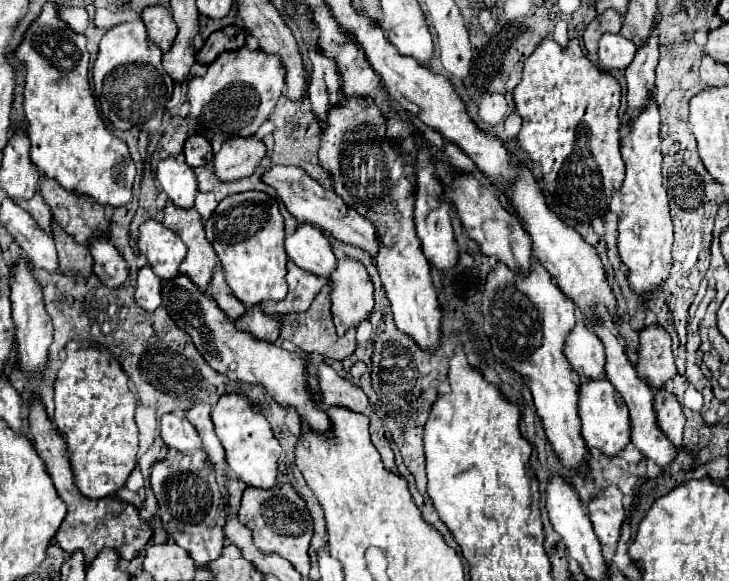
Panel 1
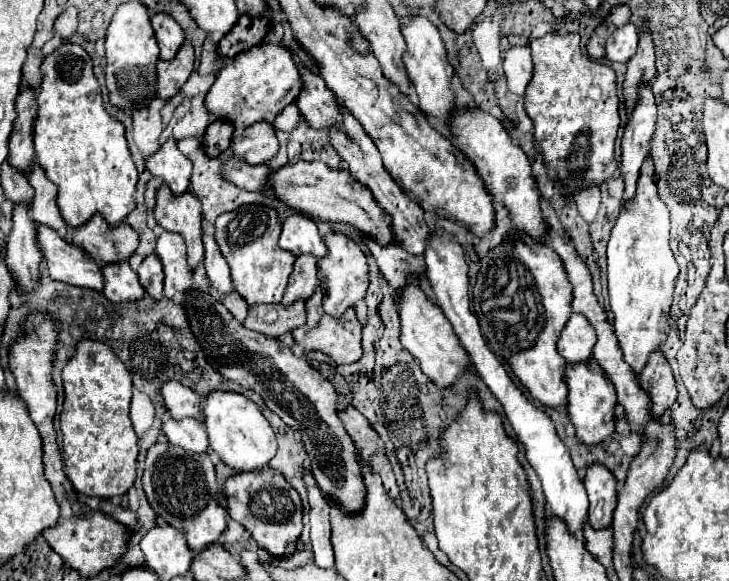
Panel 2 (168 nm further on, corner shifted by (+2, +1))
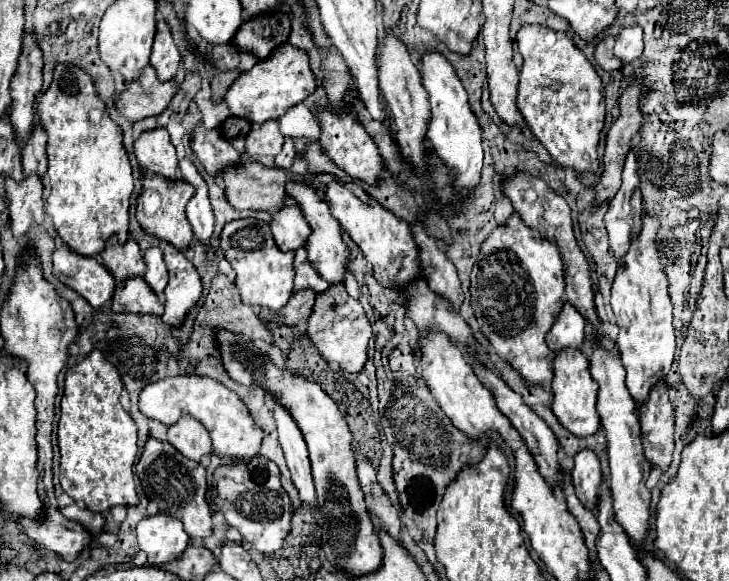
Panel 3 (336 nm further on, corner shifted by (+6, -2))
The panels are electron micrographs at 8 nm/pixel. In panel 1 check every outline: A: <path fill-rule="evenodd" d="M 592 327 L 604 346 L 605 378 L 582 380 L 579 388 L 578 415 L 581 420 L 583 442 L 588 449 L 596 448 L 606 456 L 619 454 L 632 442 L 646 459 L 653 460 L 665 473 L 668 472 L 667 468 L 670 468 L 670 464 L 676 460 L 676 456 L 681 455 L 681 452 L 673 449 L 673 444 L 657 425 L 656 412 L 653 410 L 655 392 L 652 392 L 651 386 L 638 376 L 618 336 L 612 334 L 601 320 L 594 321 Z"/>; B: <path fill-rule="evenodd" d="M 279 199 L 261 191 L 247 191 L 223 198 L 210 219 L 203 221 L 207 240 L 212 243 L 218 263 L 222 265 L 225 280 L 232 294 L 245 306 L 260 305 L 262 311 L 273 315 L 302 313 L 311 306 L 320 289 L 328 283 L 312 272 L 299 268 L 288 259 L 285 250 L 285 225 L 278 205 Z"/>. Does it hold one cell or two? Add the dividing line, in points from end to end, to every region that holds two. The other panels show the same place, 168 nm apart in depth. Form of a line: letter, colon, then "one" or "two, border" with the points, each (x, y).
A: two, border (605, 377), (627, 407), (629, 439), (631, 441)
B: two, border (289, 260), (286, 263), (285, 296), (278, 300), (264, 300), (258, 304)

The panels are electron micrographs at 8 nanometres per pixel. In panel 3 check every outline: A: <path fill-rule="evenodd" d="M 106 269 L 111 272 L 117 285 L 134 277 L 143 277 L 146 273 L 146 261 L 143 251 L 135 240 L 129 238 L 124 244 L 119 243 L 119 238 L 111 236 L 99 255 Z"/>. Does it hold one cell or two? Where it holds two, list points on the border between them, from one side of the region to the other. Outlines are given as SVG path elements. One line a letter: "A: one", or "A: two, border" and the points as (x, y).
A: one

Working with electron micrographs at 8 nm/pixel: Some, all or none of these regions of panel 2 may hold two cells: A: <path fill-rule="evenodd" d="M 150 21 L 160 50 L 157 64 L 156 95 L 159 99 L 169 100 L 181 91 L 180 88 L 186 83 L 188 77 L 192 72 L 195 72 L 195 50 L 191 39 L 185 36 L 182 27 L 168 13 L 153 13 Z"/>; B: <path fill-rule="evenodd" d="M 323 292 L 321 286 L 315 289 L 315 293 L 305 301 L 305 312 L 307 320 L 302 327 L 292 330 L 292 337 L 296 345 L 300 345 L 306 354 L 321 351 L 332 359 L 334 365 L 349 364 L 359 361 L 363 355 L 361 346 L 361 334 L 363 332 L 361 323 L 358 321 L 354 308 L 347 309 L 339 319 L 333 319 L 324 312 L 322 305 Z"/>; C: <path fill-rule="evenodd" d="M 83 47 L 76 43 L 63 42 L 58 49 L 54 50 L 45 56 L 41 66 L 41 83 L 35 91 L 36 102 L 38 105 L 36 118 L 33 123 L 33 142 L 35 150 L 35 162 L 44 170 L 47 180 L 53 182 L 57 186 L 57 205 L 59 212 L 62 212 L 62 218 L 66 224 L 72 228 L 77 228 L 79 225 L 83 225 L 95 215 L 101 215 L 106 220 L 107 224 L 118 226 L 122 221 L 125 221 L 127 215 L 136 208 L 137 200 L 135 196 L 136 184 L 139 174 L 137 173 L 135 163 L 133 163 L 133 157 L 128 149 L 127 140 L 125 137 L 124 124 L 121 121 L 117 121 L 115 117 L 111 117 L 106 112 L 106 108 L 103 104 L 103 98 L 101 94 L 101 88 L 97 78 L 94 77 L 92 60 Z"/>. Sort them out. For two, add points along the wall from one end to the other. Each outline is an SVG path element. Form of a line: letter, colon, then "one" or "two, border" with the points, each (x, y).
A: two, border (186, 37), (172, 58), (159, 59)
B: one
C: one

